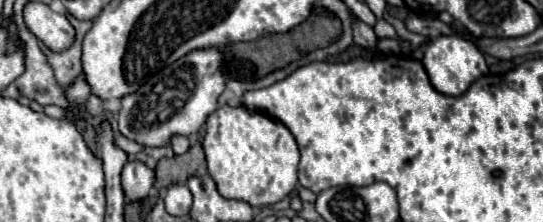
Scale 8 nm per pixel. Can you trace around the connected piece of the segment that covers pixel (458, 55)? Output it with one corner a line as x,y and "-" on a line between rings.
439,35
429,41
425,55
423,55
425,71
433,83
433,87
447,95
461,95
465,93
465,87
473,83
473,79
479,79
489,71
483,53
477,49
477,45
469,39
463,39
461,35

